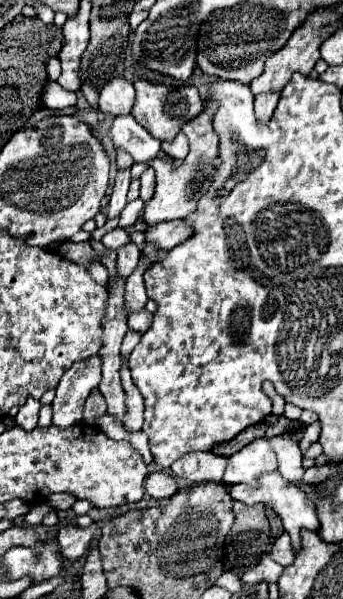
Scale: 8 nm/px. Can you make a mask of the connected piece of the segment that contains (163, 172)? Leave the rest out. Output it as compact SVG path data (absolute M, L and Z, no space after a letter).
M212 101L212 103L204 105L200 115L196 115L194 119L184 123L182 133L186 133L186 137L190 141L190 153L180 167L172 165L172 157L162 157L162 159L152 161L152 167L156 171L156 193L142 211L142 221L146 223L146 229L150 229L152 225L162 223L162 221L174 221L174 219L188 217L190 213L196 211L198 199L210 189L214 171L216 171L214 159L218 157L218 141L220 141L218 133L212 127L212 117L216 113L216 107L218 107L218 103Z

